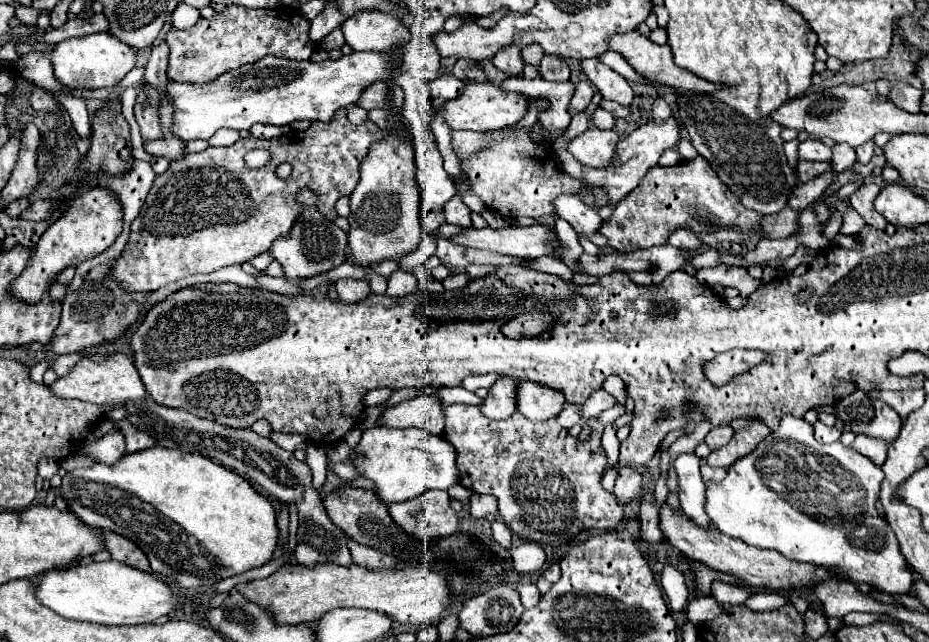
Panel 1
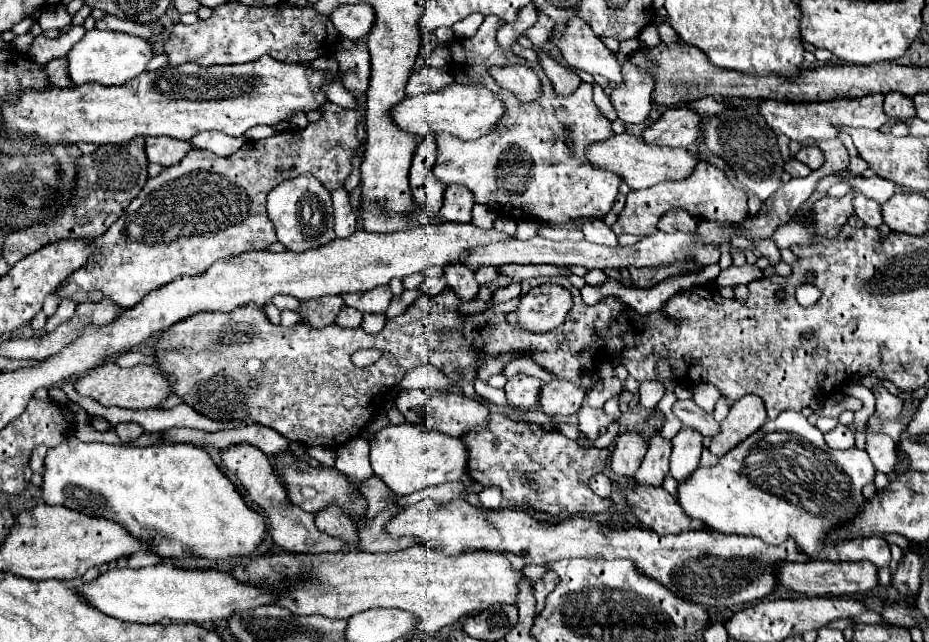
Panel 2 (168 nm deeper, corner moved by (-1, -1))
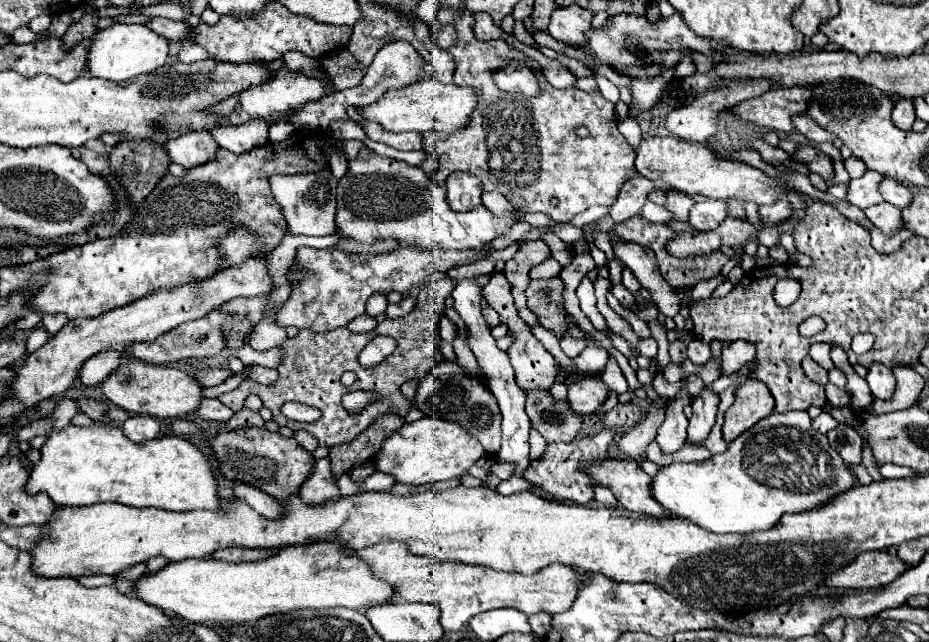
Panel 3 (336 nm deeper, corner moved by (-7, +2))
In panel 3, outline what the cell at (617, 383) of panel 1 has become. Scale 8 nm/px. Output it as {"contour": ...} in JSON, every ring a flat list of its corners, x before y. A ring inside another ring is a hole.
{"contour":[[588,346,588,348,576,358,576,364,578,364,578,370,580,370,580,372,574,374,574,376,570,376,570,380,582,376,584,372,592,372,592,374,602,372,604,366,606,366,606,362,608,362,608,352,606,352,602,346]]}

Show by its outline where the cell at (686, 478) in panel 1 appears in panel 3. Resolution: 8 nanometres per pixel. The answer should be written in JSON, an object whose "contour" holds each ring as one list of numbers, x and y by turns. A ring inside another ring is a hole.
{"contour":[[706,386,700,390,700,394,696,394,692,398,692,418,690,418,690,426,688,426,688,438,692,442,700,442,710,434,710,430,716,422,718,404,720,404,718,394]]}

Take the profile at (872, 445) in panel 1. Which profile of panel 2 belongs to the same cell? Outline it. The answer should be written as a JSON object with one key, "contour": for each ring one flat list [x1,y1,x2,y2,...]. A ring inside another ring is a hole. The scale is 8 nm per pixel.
{"contour":[[866,431,866,453,870,455,876,471,892,475,894,471,894,463,896,463,896,451,894,451,896,443,890,435,884,433,872,433]]}

